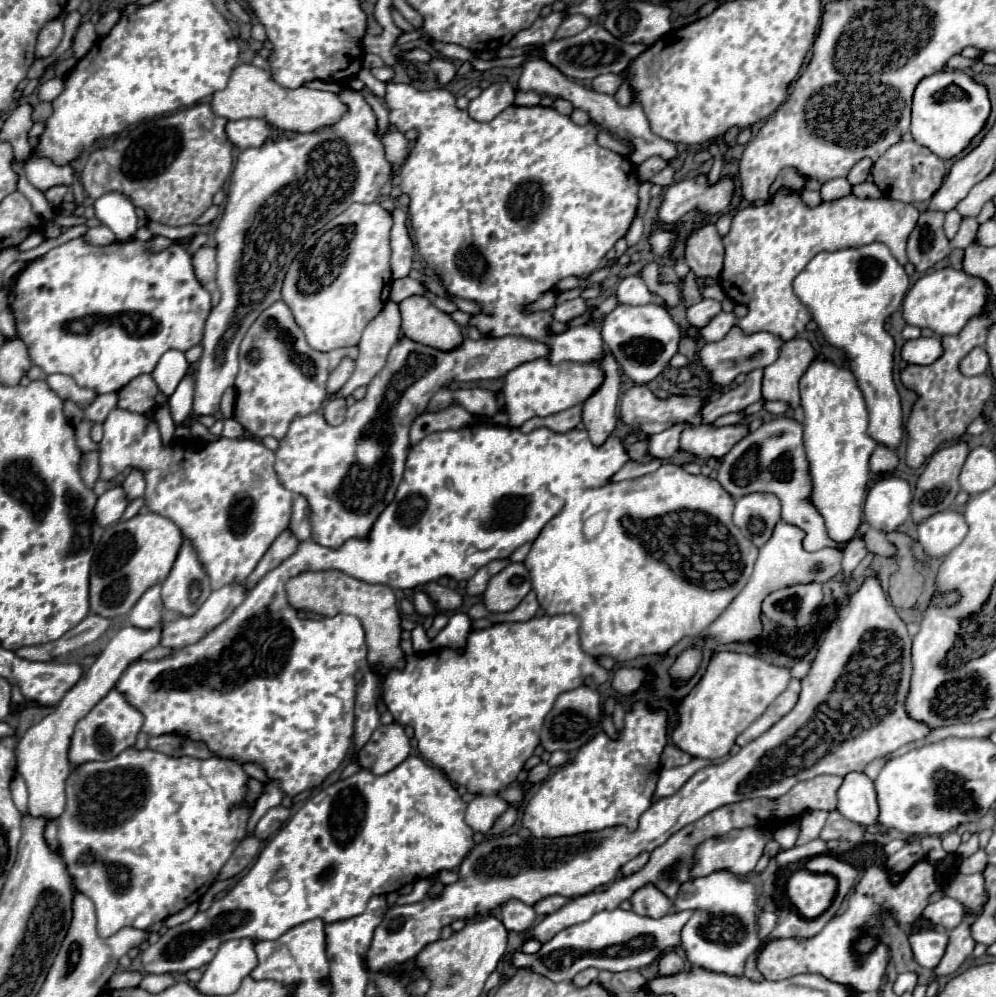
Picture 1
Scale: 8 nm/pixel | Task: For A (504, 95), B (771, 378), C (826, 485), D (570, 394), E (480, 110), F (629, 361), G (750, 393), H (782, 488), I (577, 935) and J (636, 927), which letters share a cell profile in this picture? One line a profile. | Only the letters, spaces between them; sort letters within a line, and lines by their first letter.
A E
B
C
D
F
G
H
I J

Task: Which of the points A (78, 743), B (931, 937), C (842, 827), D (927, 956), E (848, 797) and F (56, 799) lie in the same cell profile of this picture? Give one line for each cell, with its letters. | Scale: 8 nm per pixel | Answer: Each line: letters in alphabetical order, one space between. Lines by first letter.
A
B D
C
E
F

